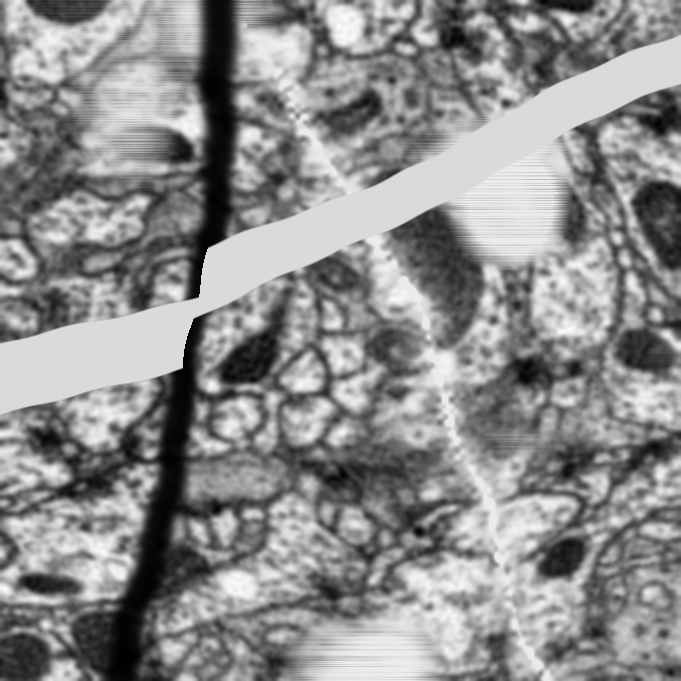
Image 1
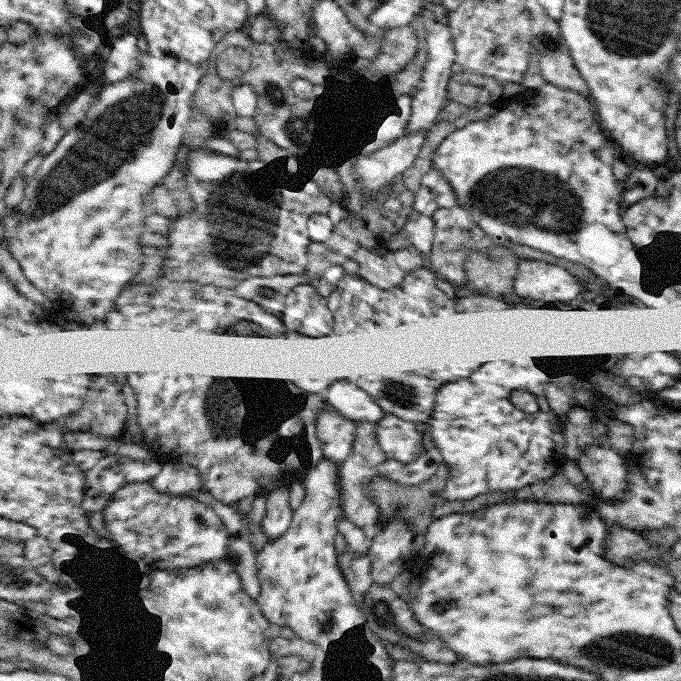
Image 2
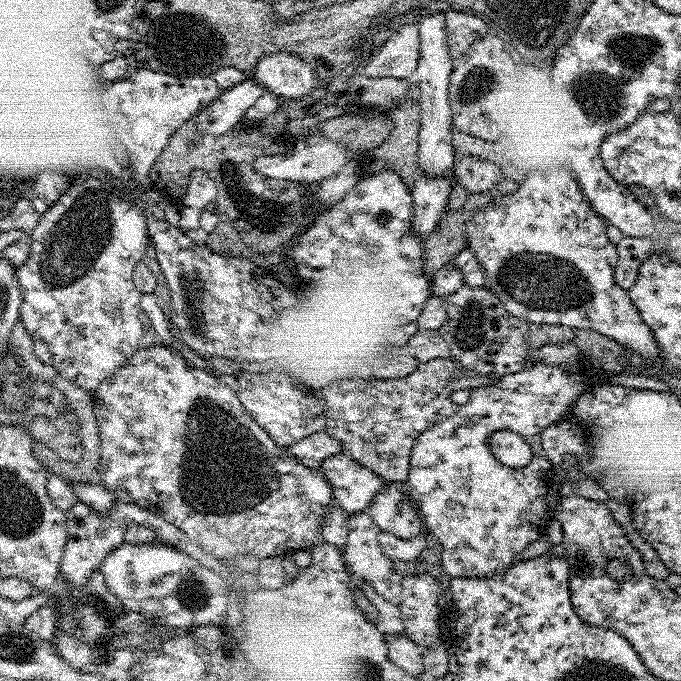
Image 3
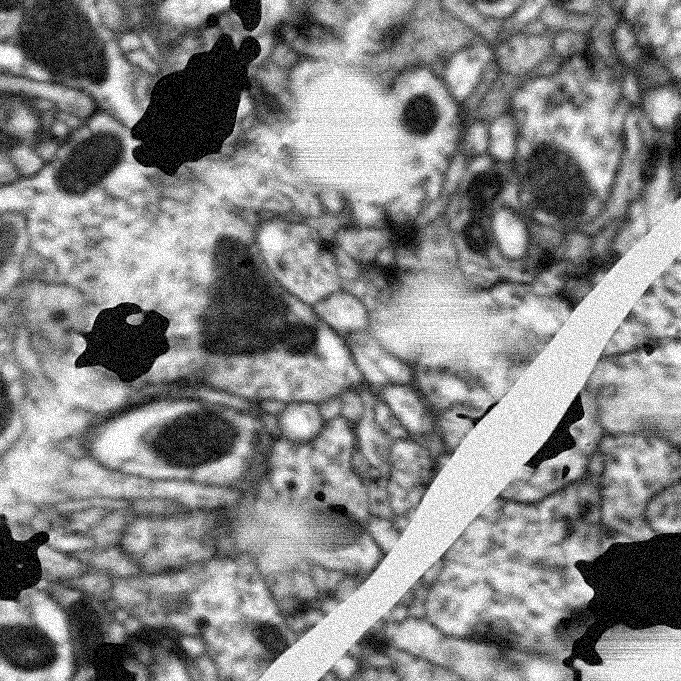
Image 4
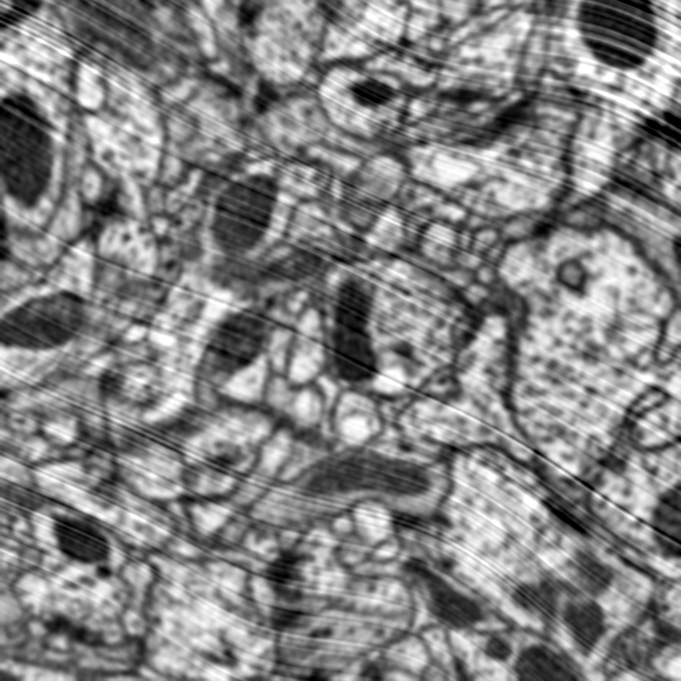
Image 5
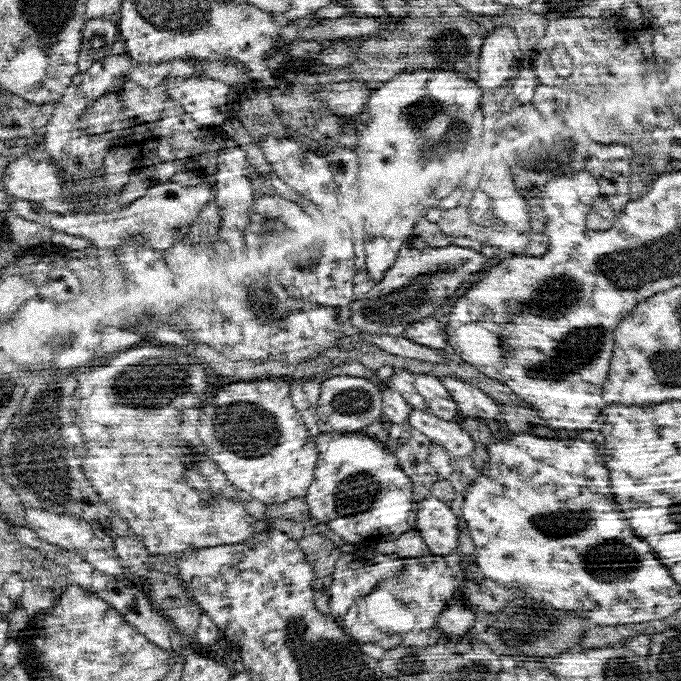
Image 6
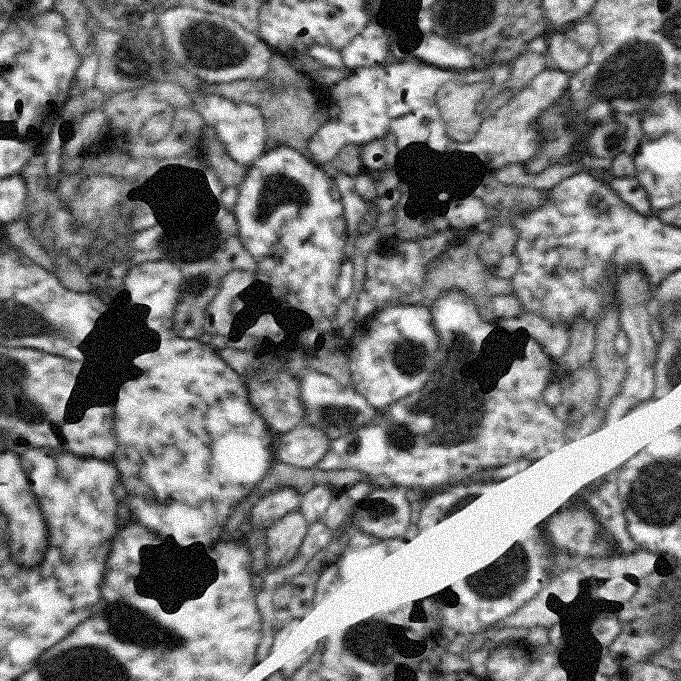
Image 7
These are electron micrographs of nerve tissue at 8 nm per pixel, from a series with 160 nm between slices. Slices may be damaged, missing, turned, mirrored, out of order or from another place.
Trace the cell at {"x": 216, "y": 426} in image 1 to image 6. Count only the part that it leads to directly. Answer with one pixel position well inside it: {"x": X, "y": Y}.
{"x": 472, "y": 401}

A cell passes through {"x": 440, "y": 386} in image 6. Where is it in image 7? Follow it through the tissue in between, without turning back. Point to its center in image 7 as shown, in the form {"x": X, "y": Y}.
{"x": 284, "y": 539}

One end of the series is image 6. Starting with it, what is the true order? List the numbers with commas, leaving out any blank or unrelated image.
6, 7, 4, 3, 2, 1, 5

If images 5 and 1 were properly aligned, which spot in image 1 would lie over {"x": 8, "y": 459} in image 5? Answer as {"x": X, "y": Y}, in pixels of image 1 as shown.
{"x": 628, "y": 488}

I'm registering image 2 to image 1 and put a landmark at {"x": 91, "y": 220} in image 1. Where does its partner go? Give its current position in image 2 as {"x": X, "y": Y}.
{"x": 576, "y": 289}

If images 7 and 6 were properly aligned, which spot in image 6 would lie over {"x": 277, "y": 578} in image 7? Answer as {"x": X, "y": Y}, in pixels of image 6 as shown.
{"x": 449, "y": 446}

